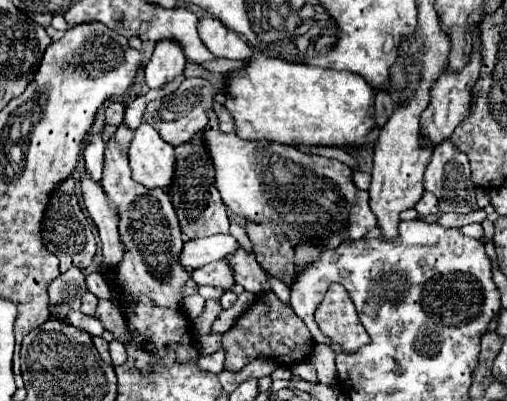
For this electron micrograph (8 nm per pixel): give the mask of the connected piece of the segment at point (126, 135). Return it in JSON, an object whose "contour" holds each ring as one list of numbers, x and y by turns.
{"contour":[[125,125,117,127,117,133,115,133,115,143,117,143,117,147,119,147,123,153,127,153,129,143,131,143,131,137,133,137,133,131,129,131]]}

